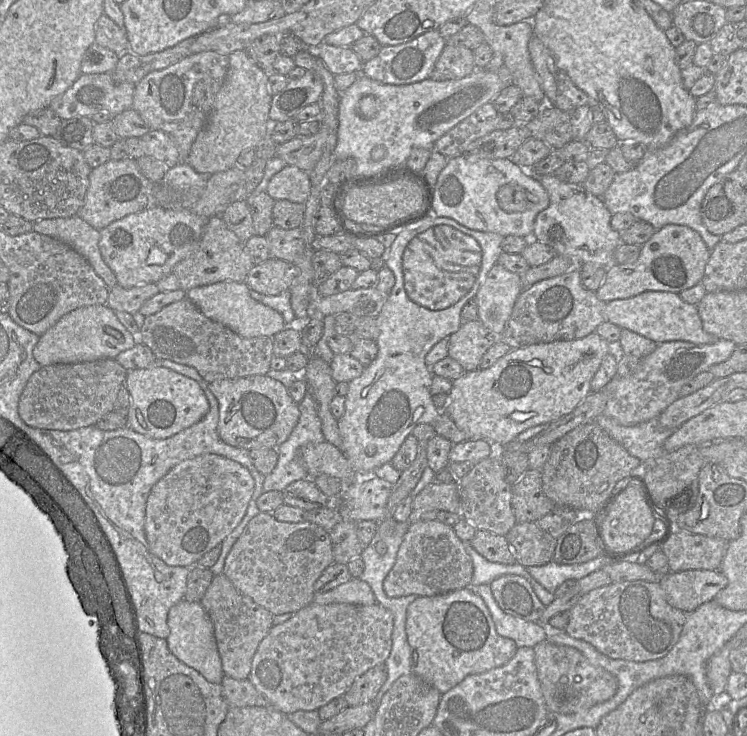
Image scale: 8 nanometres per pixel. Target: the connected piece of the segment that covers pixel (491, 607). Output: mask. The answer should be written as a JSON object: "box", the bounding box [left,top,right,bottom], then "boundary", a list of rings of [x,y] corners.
{"box":[473,585,546,648],"boundary":[[[479,585],[473,589],[483,599],[500,636],[513,640],[518,647],[534,648],[546,640],[546,632],[541,622],[530,622],[502,611],[497,605],[489,585]]]}

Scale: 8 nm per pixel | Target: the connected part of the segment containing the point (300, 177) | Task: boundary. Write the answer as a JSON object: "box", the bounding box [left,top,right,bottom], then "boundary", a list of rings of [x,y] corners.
{"box":[266,165,311,204],"boundary":[[[287,165],[270,179],[266,192],[275,201],[305,204],[311,193],[309,172]]]}

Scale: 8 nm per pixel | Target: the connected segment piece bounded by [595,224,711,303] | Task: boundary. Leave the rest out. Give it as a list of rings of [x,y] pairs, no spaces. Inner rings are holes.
[[[676,224],[663,226],[641,246],[639,258],[635,262],[607,267],[605,279],[595,294],[605,303],[631,298],[646,291],[679,294],[700,284],[710,254],[700,234],[690,227]]]

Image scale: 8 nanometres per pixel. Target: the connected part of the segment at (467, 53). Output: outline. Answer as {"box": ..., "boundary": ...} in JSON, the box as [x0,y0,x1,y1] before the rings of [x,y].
{"box":[430,44,475,81],"boundary":[[[447,44],[437,59],[430,78],[436,81],[460,79],[475,69],[473,50]]]}

